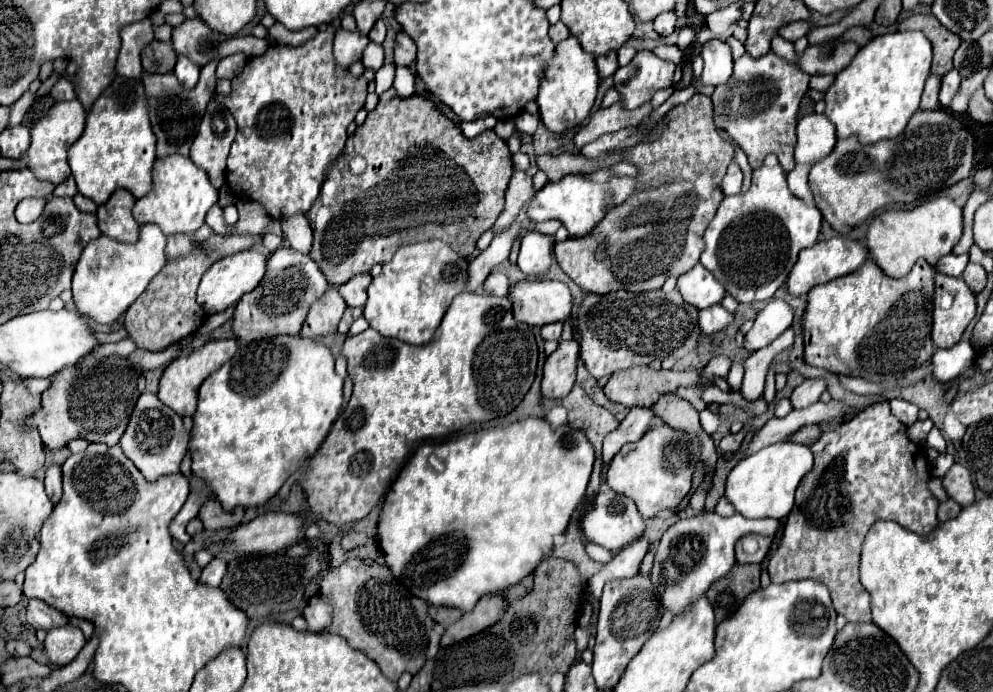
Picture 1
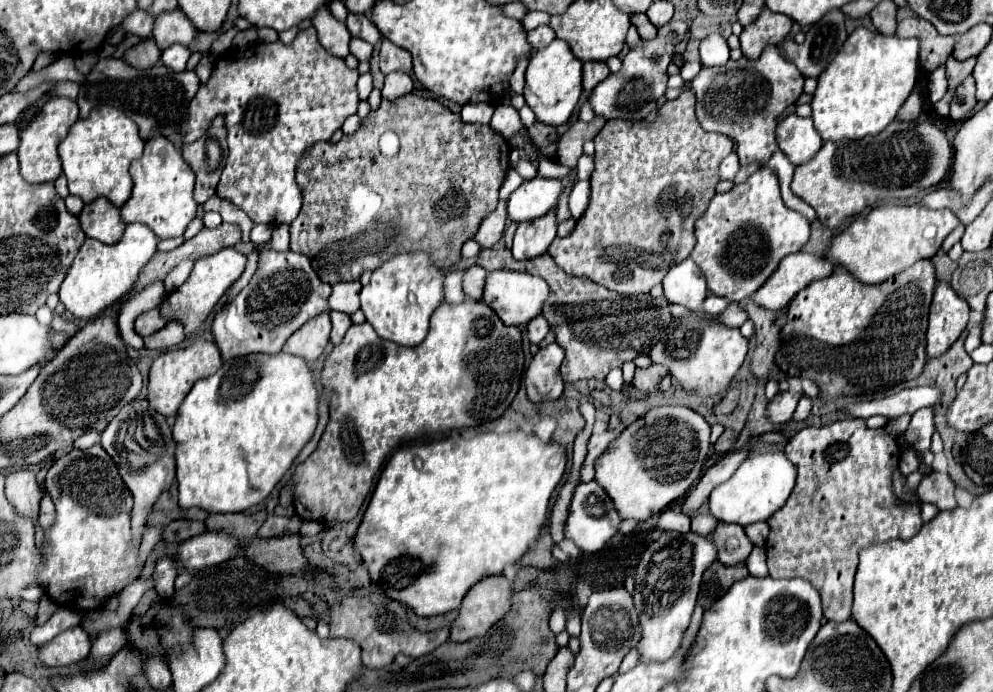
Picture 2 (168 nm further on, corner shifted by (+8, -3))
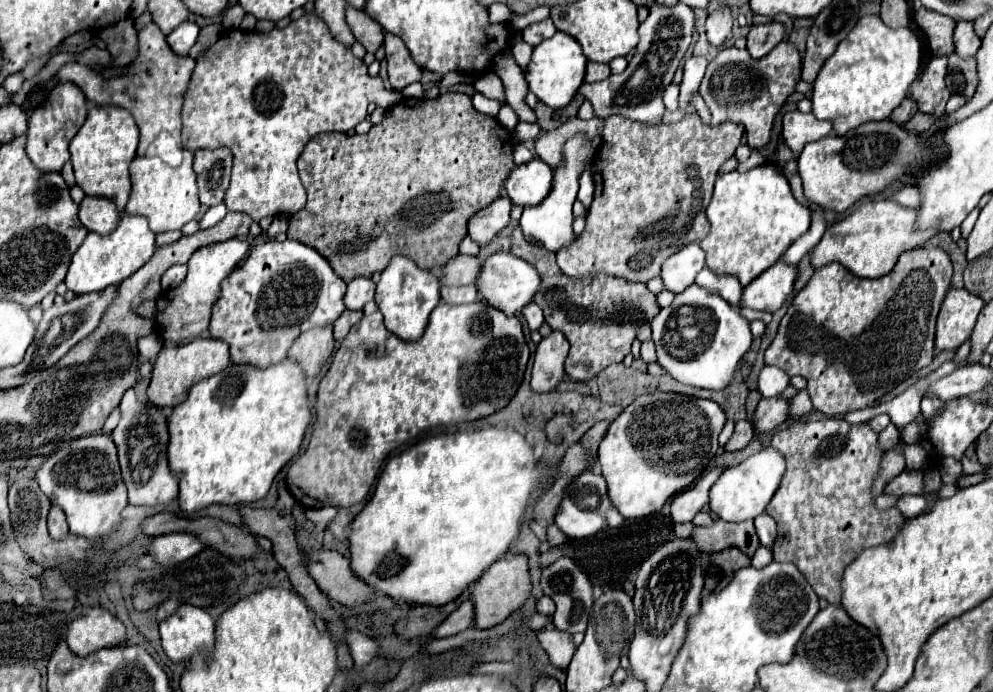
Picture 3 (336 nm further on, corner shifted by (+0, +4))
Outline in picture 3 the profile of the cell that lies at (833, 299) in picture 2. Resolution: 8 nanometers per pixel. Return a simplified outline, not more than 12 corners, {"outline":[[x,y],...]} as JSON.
{"outline":[[838,262],[794,296],[766,364],[826,416],[932,362],[952,262]]}

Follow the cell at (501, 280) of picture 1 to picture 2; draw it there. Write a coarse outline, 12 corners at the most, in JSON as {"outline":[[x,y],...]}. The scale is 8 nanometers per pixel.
{"outline":[[480,265],[464,269],[464,293],[480,299],[486,271]]}

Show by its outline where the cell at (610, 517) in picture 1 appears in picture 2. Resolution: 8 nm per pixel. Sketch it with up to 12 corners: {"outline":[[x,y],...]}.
{"outline":[[596,481],[580,483],[564,535],[596,553],[622,519]]}

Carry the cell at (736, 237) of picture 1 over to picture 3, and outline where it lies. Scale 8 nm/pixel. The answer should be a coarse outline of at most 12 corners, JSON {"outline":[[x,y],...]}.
{"outline":[[776,164],[716,180],[700,242],[742,286],[810,228]]}

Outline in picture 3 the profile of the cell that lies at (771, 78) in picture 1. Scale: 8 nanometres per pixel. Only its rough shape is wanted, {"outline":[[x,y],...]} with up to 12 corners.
{"outline":[[788,40],[754,60],[722,48],[700,96],[710,124],[746,128],[764,148],[796,92],[802,56]]}

